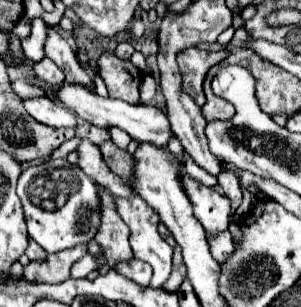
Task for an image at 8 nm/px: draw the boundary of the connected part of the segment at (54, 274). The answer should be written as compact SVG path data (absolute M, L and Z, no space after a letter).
M73 246L71 250L61 250L59 254L47 254L43 262L29 262L23 270L23 276L29 282L47 282L57 284L69 278L71 266L87 254L87 246Z

